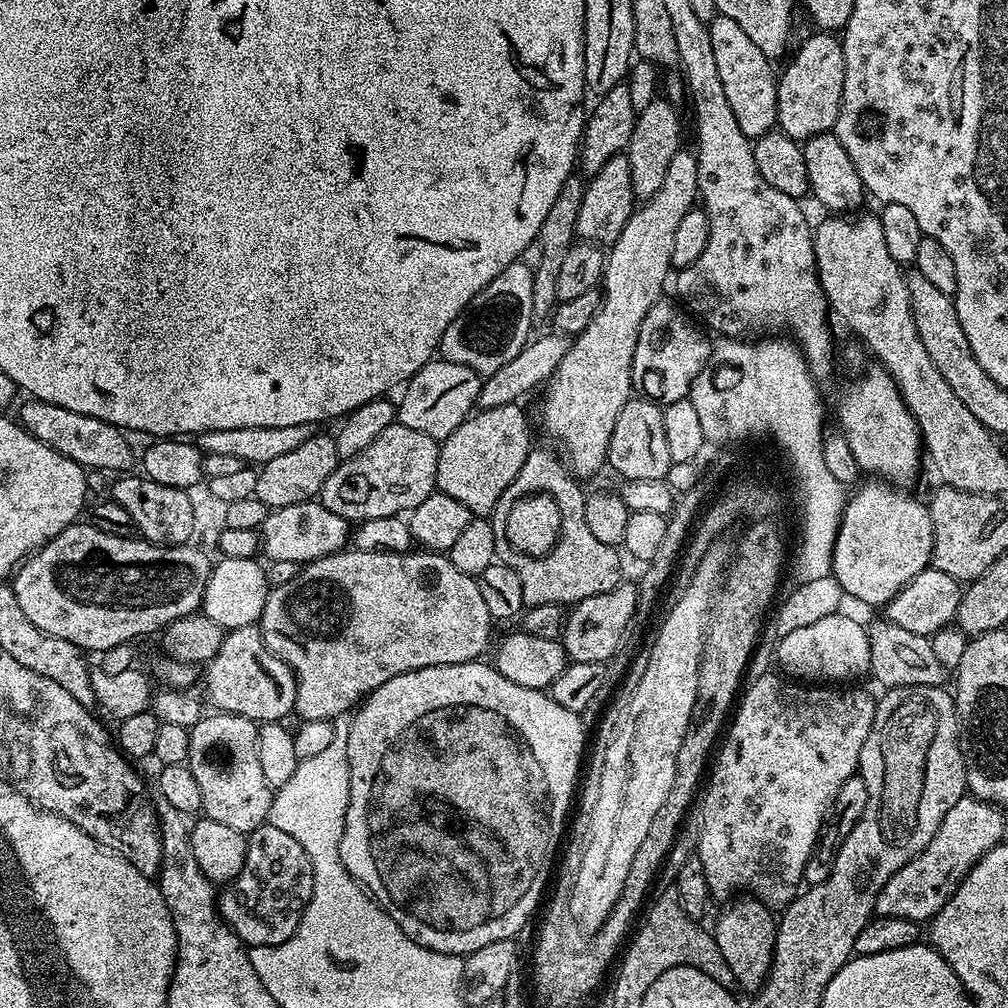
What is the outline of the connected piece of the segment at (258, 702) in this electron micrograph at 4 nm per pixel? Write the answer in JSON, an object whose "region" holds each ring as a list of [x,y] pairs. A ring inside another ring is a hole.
{"region":[[[247,624],[231,629],[225,635],[222,646],[212,660],[208,661],[202,672],[202,684],[208,691],[207,703],[213,704],[213,709],[224,714],[241,716],[247,720],[254,720],[260,724],[275,724],[283,721],[284,716],[292,716],[296,707],[296,674],[288,667],[285,660],[280,660],[267,651],[263,640],[260,638],[260,630],[256,624]]]}

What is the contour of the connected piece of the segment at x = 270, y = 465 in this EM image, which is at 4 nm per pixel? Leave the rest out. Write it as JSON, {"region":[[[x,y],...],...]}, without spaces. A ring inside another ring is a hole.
{"region":[[[313,434],[310,438],[306,438],[306,442],[302,442],[302,446],[297,446],[294,450],[259,465],[255,497],[269,510],[282,506],[294,506],[298,502],[307,500],[316,500],[326,478],[334,474],[336,465],[340,461],[335,439],[331,435]]]}

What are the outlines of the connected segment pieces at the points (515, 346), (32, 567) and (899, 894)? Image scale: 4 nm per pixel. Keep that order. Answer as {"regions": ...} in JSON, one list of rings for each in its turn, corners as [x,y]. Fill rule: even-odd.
{"regions":[[[[521,262],[506,266],[506,270],[490,281],[460,311],[458,318],[446,326],[446,334],[442,334],[438,349],[439,359],[449,360],[458,366],[468,366],[486,378],[494,374],[494,370],[506,366],[510,358],[517,356],[533,335],[532,273]]],[[[77,522],[66,530],[62,530],[62,534],[58,534],[50,542],[46,542],[41,546],[38,551],[32,553],[16,569],[14,575],[11,577],[10,583],[14,590],[14,598],[18,598],[18,606],[22,606],[22,614],[26,614],[26,618],[30,618],[30,622],[34,626],[38,626],[38,630],[42,630],[54,638],[62,638],[85,653],[91,654],[91,652],[96,652],[95,654],[102,654],[119,644],[136,642],[139,636],[148,636],[151,632],[153,634],[159,633],[164,625],[174,622],[183,616],[191,616],[201,607],[204,599],[204,587],[212,573],[213,561],[211,559],[207,560],[198,549],[192,547],[193,545],[191,543],[153,544],[151,540],[145,540],[143,538],[115,536],[114,534],[106,534],[102,530],[98,530],[90,522]]],[[[966,794],[942,818],[942,826],[930,838],[930,842],[898,874],[882,886],[876,899],[876,916],[890,918],[910,918],[917,922],[931,921],[933,916],[946,906],[952,897],[952,889],[957,888],[966,874],[986,853],[1005,839],[1004,816],[999,807],[986,800],[977,800]]]]}

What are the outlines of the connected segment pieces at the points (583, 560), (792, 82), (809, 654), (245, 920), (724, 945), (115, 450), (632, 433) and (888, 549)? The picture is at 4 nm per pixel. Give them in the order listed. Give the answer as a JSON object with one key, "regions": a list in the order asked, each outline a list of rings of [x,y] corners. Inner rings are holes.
{"regions":[[[[533,447],[528,453],[526,462],[522,462],[522,470],[518,470],[518,478],[514,478],[512,485],[504,491],[504,496],[498,498],[496,508],[490,517],[494,530],[496,560],[510,566],[514,574],[518,574],[518,582],[522,582],[522,598],[528,606],[533,604],[571,606],[594,594],[613,592],[622,580],[621,553],[613,545],[598,542],[598,538],[594,538],[593,532],[586,526],[585,489],[580,489],[581,481],[568,471],[565,461],[555,451],[553,452],[548,448]],[[529,493],[547,493],[557,504],[558,514],[561,516],[560,534],[556,544],[552,551],[544,556],[528,556],[526,553],[516,551],[509,544],[505,533],[510,502],[520,500]]],[[[823,30],[813,33],[813,36],[797,50],[796,57],[785,66],[784,73],[779,73],[776,82],[776,123],[779,131],[801,142],[835,129],[844,85],[843,43],[835,35]]],[[[844,615],[827,616],[819,622],[810,622],[810,626],[798,626],[798,630],[790,630],[779,637],[776,660],[789,677],[800,682],[823,682],[832,686],[837,682],[856,682],[859,676],[869,675],[871,652],[868,629],[854,617]]],[[[267,822],[259,824],[255,830],[247,833],[248,849],[246,862],[242,870],[233,880],[229,880],[218,892],[220,917],[228,929],[239,938],[245,946],[278,946],[290,938],[298,930],[298,922],[302,922],[302,914],[312,897],[314,890],[314,870],[310,866],[310,858],[290,834],[278,830],[278,826]]],[[[755,898],[744,899],[748,900],[733,899],[727,905],[729,908],[716,920],[714,935],[718,942],[718,950],[722,950],[722,958],[726,958],[737,985],[741,989],[744,987],[756,990],[763,985],[768,979],[768,973],[772,971],[772,951],[776,945],[778,920],[773,909],[767,904]]],[[[35,398],[27,399],[21,406],[18,420],[21,427],[27,429],[32,436],[58,450],[64,457],[70,458],[85,470],[101,468],[104,472],[124,474],[131,469],[128,468],[132,464],[132,448],[127,440],[129,437],[113,424]]],[[[633,398],[622,406],[618,422],[614,422],[614,434],[610,434],[607,467],[613,468],[620,478],[627,480],[658,479],[667,477],[672,466],[670,450],[666,443],[666,430],[662,427],[663,407],[655,400]]],[[[884,482],[861,483],[856,493],[847,497],[840,529],[834,542],[831,575],[842,586],[845,597],[861,600],[864,604],[886,606],[901,590],[932,562],[934,526],[925,501],[915,500],[907,491],[897,490]]]]}

